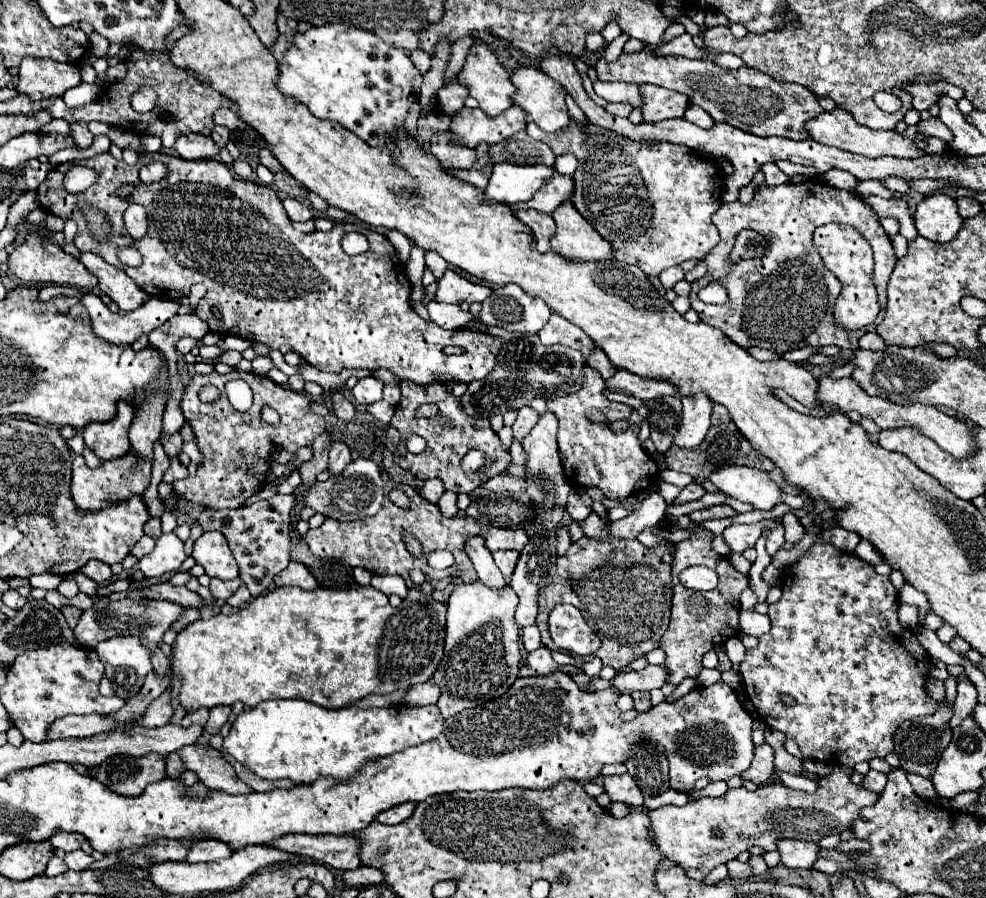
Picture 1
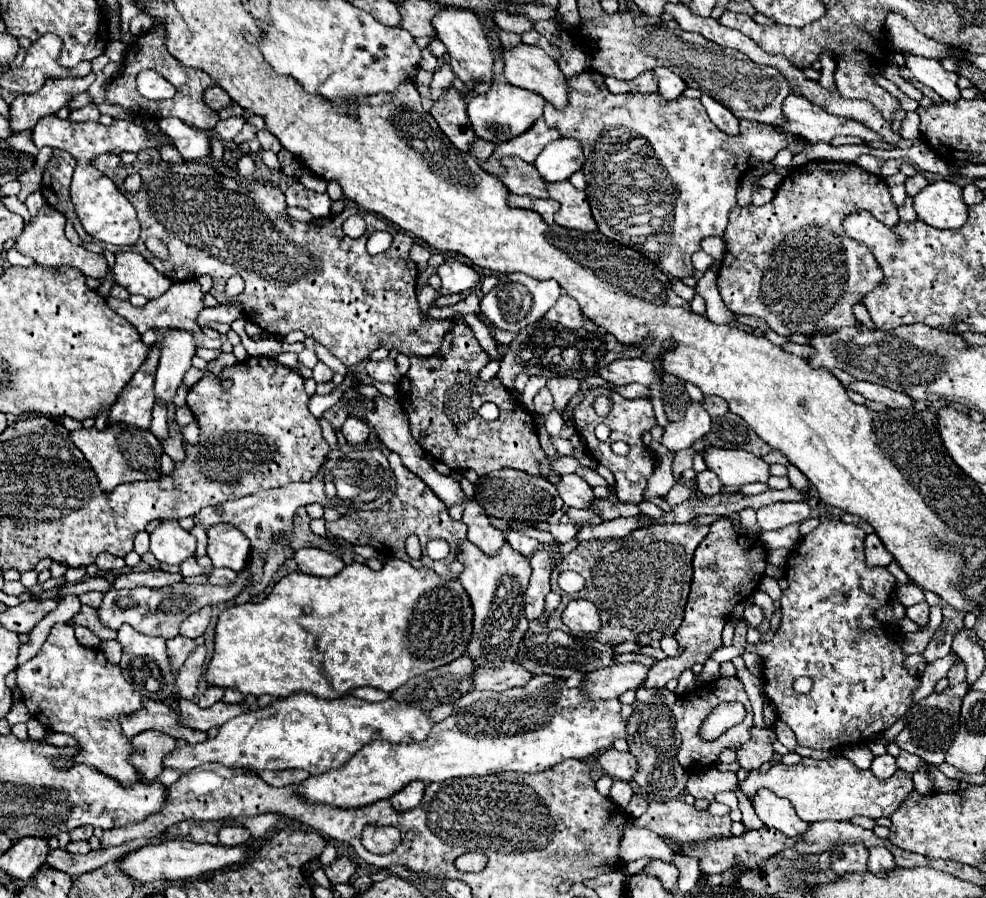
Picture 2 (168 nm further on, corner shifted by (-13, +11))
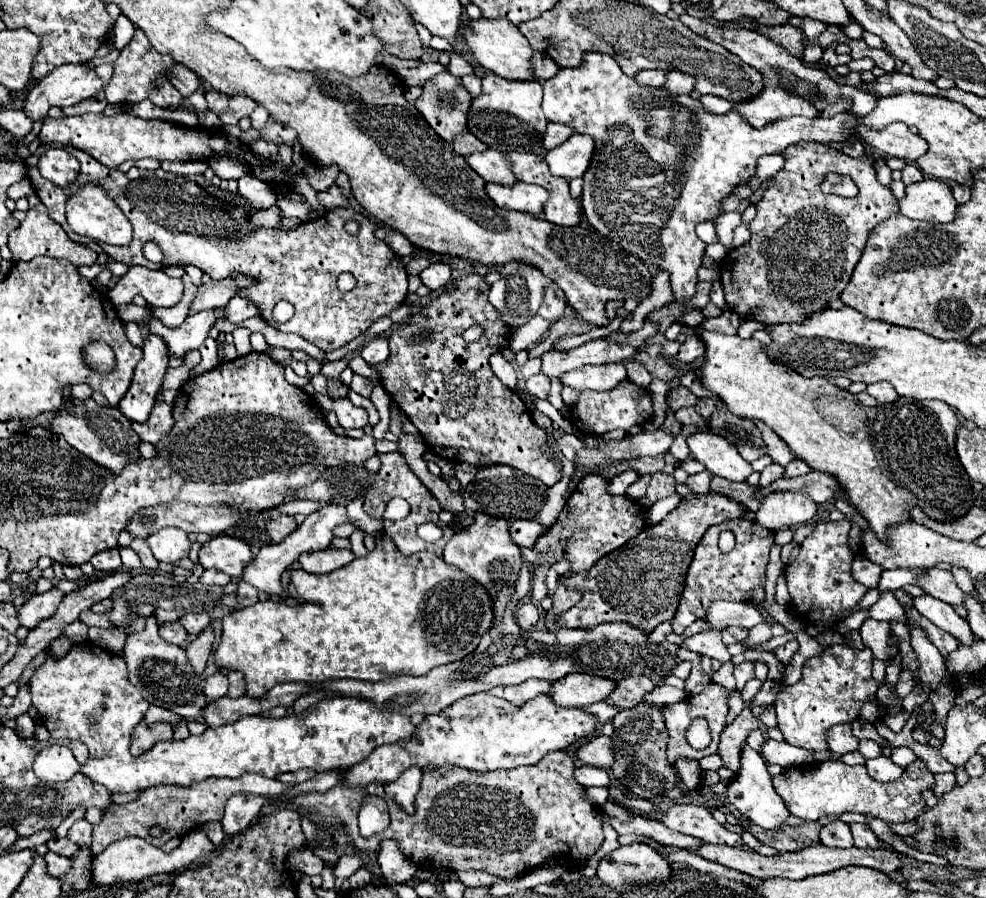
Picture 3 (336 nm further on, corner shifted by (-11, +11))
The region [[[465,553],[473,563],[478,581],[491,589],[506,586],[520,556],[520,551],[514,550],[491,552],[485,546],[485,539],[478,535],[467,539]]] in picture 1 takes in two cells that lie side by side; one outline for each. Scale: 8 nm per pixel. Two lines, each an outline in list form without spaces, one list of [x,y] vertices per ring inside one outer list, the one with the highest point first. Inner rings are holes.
[[[478,535],[471,536],[465,543],[465,553],[473,563],[478,581],[491,589],[502,589],[506,579],[501,570],[496,567],[492,552],[485,546],[485,539]]]
[[[498,550],[492,552],[493,560],[501,570],[506,582],[510,581],[510,577],[515,570],[517,560],[519,560],[520,551],[514,550]]]

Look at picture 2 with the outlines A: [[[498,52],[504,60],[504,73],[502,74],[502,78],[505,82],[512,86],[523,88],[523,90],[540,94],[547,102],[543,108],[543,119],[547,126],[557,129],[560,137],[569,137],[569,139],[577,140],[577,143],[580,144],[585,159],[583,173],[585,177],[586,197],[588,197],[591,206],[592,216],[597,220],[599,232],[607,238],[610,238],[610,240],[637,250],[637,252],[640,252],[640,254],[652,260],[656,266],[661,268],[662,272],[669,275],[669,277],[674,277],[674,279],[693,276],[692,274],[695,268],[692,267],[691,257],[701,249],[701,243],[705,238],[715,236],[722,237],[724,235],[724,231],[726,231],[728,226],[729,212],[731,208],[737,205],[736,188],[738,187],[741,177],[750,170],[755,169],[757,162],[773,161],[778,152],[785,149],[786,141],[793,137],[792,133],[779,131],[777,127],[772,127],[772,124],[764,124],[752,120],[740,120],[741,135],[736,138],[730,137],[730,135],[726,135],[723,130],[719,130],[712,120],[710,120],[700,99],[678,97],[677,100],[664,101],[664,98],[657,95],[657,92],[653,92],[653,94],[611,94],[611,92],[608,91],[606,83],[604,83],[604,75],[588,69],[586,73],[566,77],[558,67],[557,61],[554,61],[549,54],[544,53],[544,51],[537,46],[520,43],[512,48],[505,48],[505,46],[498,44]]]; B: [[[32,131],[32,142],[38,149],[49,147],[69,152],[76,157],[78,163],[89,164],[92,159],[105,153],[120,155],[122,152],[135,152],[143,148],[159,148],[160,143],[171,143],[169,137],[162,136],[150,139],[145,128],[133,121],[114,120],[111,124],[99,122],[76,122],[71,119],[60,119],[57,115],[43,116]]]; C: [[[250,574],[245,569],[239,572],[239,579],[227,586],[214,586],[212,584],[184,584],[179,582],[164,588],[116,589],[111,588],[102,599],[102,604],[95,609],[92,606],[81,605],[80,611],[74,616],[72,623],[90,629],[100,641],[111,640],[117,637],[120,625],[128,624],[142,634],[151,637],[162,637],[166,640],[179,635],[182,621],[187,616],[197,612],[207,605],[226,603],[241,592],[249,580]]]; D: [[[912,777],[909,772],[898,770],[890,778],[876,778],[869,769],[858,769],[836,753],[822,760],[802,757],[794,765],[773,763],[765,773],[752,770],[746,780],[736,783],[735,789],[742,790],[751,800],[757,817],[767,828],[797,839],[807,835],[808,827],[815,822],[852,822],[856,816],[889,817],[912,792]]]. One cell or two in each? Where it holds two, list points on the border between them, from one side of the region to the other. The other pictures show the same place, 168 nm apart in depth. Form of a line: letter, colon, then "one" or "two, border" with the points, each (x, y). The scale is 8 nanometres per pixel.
A: two, border (568, 77), (567, 105), (560, 109), (547, 103)
B: one
C: two, border (97, 609), (96, 615), (99, 621), (106, 627), (116, 631)
D: two, border (750, 799), (763, 788), (771, 790), (779, 797), (784, 797), (795, 813), (810, 825)

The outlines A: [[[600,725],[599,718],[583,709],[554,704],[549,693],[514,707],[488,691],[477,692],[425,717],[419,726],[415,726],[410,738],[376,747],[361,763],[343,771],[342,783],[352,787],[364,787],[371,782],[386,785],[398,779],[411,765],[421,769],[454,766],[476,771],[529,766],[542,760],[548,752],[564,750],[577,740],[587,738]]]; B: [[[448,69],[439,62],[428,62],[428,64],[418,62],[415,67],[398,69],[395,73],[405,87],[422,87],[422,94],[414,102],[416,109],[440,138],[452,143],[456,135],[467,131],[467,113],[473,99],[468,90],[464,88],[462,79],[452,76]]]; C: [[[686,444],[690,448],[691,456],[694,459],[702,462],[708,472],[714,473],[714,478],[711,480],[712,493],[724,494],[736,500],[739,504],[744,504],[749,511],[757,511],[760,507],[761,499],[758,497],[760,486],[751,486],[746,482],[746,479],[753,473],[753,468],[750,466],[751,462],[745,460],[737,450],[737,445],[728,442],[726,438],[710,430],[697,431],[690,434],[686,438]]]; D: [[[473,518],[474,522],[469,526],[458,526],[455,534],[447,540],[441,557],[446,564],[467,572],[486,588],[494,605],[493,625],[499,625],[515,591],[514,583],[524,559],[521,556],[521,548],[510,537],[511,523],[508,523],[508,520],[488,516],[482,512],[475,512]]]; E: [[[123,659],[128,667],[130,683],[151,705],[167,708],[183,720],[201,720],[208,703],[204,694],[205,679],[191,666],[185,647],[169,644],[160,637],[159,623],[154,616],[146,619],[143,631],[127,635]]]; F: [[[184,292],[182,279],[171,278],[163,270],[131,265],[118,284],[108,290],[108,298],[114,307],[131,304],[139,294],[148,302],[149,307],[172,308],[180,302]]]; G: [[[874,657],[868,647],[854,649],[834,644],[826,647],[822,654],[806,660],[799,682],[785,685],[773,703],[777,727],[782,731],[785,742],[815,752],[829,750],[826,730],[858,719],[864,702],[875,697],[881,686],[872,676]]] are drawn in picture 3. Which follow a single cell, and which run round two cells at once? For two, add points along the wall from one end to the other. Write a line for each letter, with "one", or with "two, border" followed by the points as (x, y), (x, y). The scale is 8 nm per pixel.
A: one
B: two, border (448, 71), (436, 73), (421, 86)
C: two, border (715, 477), (719, 476), (734, 481), (745, 481)
D: one
E: one
F: one
G: one

